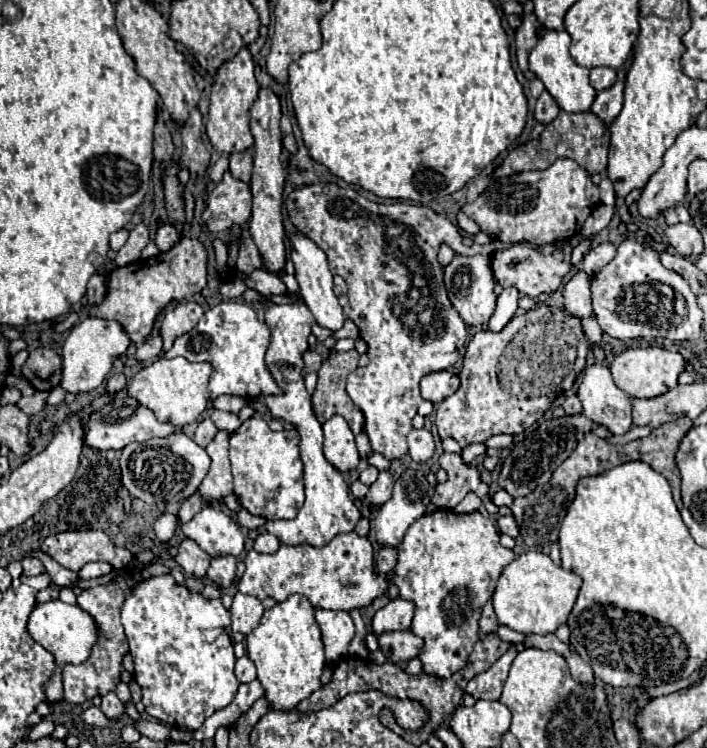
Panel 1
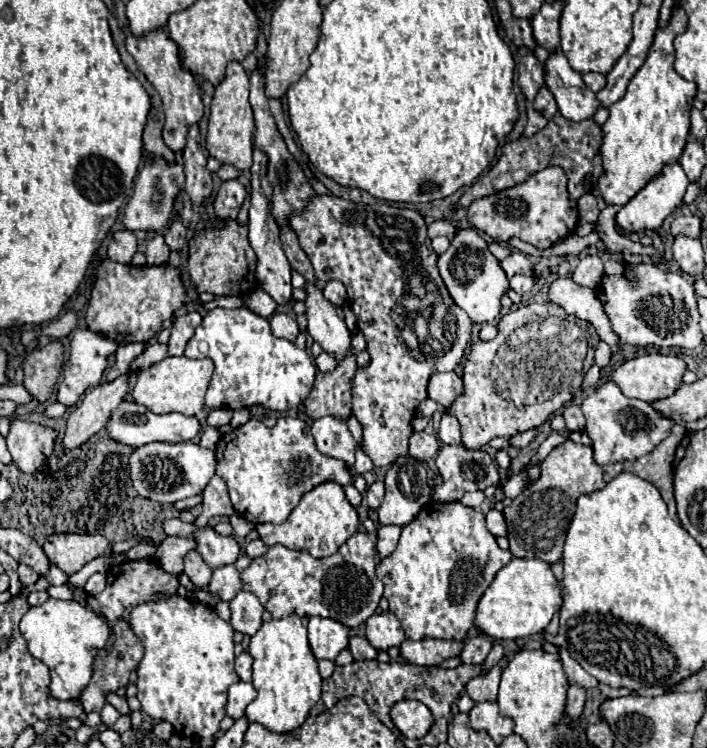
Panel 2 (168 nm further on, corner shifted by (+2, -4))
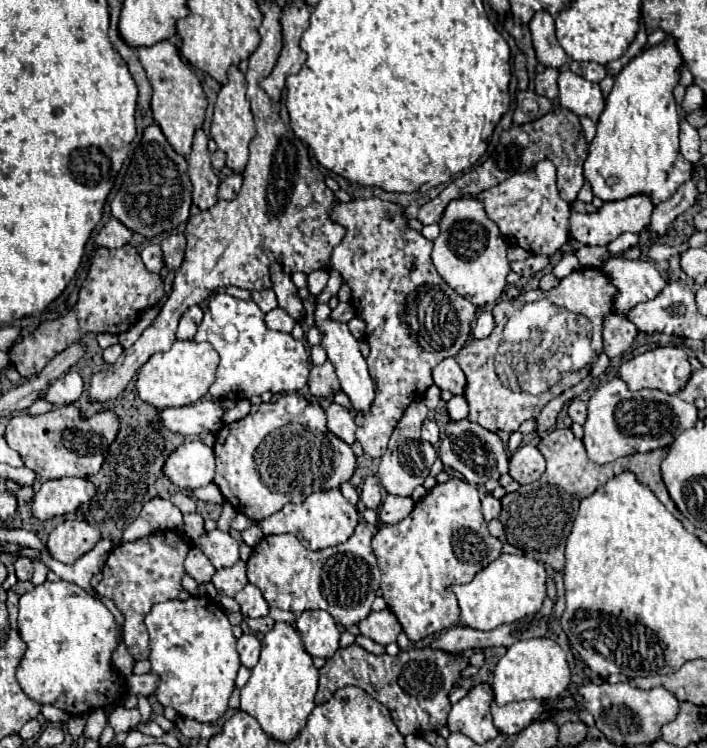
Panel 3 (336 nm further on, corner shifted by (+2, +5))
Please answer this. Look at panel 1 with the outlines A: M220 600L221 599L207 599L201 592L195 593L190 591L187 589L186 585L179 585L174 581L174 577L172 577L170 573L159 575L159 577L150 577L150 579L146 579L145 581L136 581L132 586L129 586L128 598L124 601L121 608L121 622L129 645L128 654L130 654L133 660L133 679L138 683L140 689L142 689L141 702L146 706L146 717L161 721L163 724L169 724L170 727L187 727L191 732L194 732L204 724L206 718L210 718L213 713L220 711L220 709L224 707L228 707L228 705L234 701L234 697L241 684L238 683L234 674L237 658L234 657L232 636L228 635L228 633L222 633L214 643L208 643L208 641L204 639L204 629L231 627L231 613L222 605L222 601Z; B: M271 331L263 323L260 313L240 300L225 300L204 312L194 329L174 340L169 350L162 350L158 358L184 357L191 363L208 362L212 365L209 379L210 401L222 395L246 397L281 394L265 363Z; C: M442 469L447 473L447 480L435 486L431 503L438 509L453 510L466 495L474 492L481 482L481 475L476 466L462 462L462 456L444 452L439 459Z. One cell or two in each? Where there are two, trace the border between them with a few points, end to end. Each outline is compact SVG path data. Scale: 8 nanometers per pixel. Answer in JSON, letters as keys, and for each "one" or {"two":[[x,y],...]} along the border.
{"A":"one","B":"one","C":"one"}

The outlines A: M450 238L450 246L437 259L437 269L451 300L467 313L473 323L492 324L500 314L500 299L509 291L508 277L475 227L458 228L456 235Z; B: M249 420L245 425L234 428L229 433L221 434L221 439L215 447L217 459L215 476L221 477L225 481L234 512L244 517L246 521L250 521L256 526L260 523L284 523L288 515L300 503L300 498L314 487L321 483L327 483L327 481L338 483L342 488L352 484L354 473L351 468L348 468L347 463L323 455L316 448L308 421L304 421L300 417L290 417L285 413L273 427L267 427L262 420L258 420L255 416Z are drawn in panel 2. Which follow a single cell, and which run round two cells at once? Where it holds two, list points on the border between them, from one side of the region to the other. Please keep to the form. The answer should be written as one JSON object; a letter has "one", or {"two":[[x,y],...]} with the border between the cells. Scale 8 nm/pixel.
{"A":"one","B":"one"}

